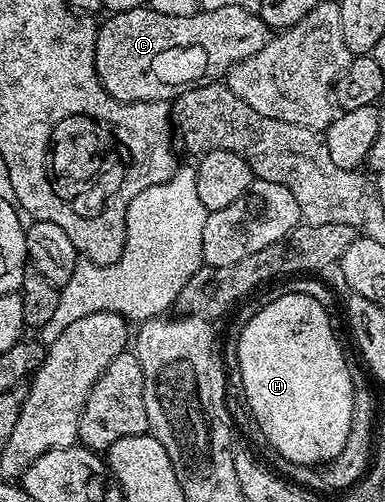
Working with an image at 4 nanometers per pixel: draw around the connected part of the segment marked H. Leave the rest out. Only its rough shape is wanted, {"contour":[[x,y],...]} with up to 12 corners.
{"contour":[[316,299],[241,326],[244,395],[284,459],[348,443],[355,374]]}

